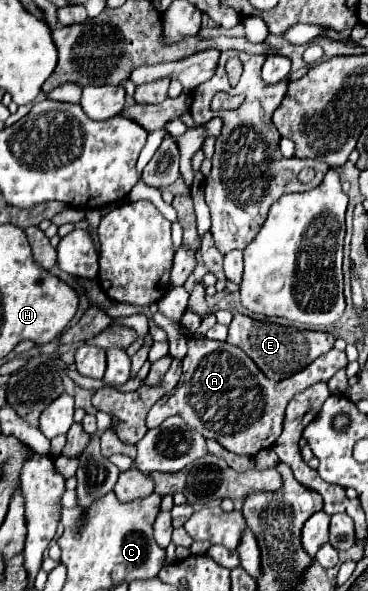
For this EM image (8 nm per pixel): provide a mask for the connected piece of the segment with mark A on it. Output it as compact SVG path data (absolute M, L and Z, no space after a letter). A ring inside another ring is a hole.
M188 337L188 353L182 359L182 379L168 399L162 397L154 403L146 425L158 427L166 417L180 415L200 435L216 439L228 451L256 455L260 449L272 447L282 433L282 419L286 417L290 399L318 381L328 381L338 369L346 367L346 363L344 351L330 349L300 373L274 381L268 379L242 349L206 337Z

